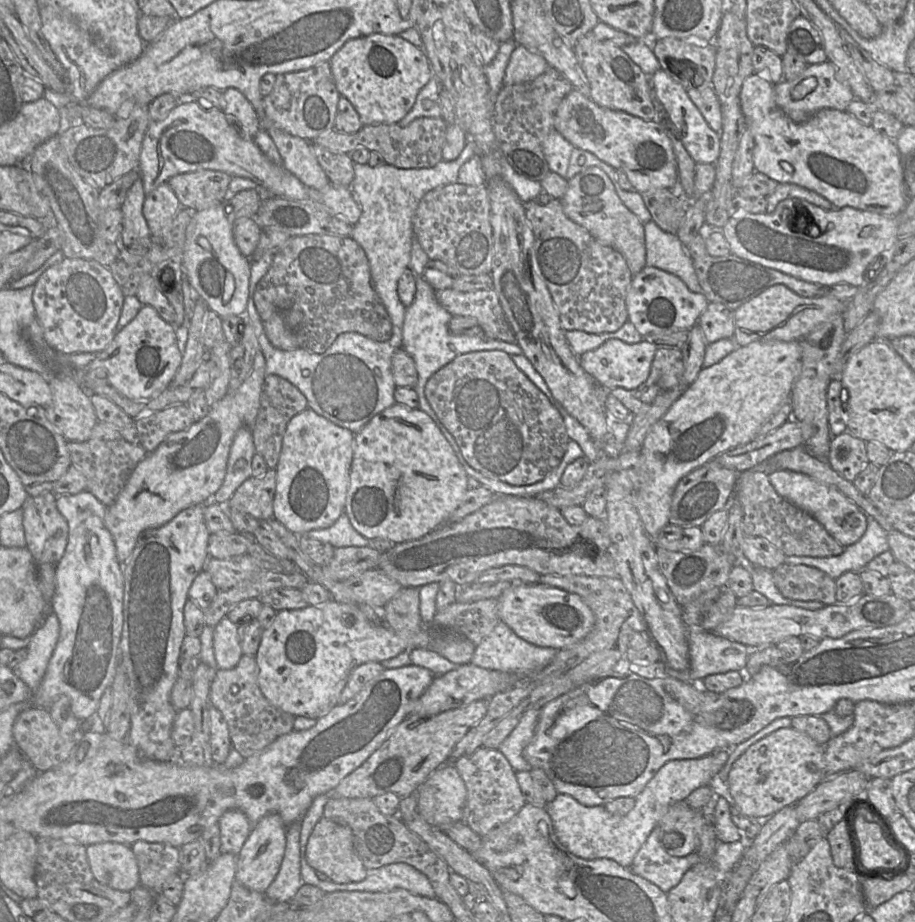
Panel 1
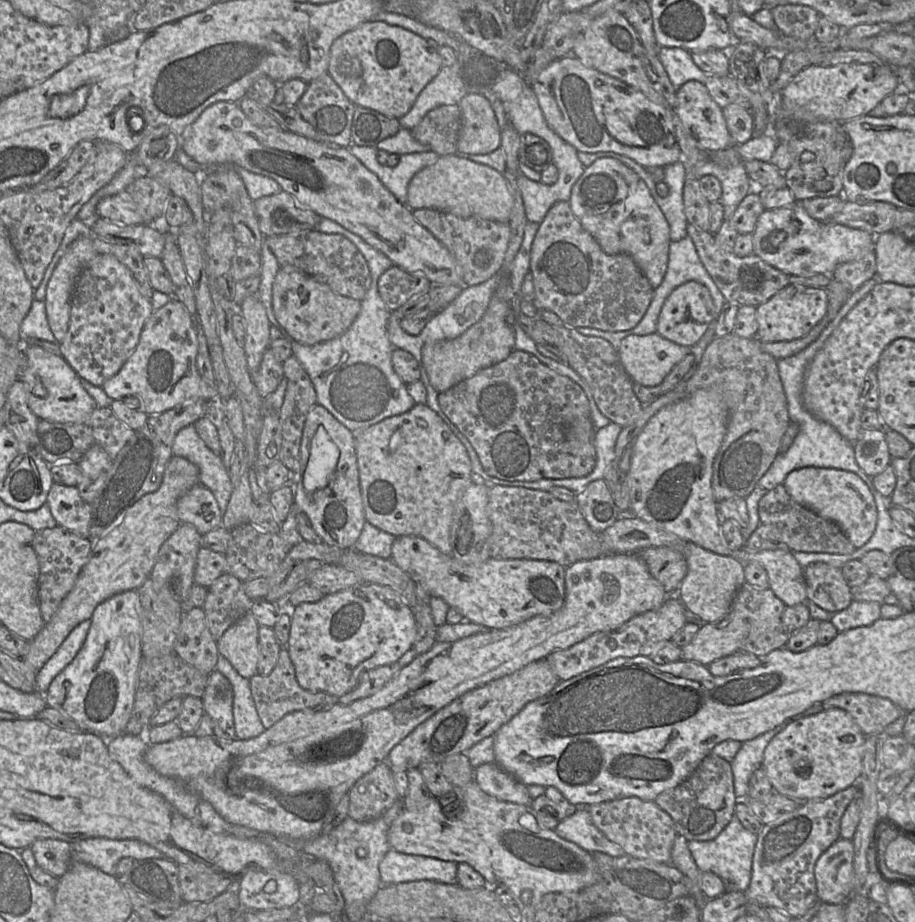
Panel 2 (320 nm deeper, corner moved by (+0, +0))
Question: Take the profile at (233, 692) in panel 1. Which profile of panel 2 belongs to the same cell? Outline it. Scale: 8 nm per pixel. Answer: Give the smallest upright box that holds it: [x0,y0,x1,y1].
[249,648,338,729]

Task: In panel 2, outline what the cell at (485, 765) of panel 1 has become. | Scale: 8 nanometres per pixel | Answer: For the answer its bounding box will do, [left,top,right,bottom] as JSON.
[473,762,531,805]

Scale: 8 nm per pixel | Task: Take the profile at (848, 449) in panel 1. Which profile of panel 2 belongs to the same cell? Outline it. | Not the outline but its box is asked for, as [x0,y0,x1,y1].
[853,429,891,478]

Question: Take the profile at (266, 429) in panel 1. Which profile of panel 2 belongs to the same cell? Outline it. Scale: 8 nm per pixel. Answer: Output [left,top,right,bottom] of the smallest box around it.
[279,356,317,473]

